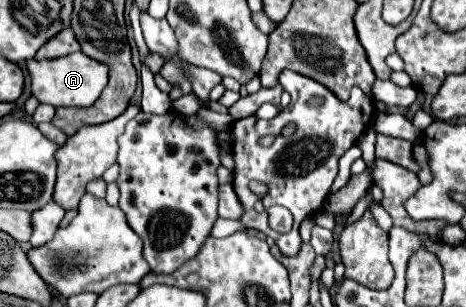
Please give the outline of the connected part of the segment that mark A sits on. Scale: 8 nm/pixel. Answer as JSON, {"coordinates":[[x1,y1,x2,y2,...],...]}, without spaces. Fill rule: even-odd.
{"coordinates":[[74,52,64,58,54,58,52,62,38,62,38,60,28,60,26,68,30,72,32,80,32,96,36,96,42,104,50,104,54,108,60,106,78,106,78,108,88,108,92,106,102,90,108,84,108,64,98,62,94,58,88,58,82,52]]}

